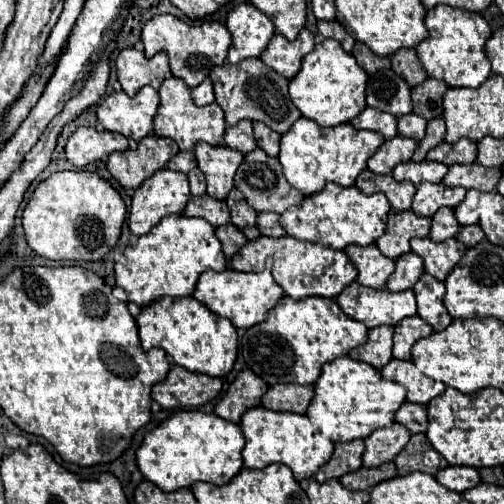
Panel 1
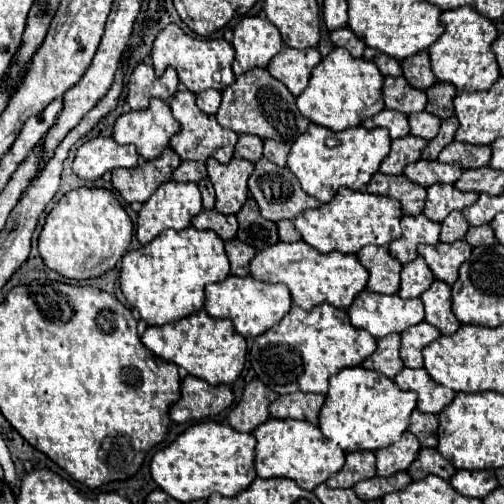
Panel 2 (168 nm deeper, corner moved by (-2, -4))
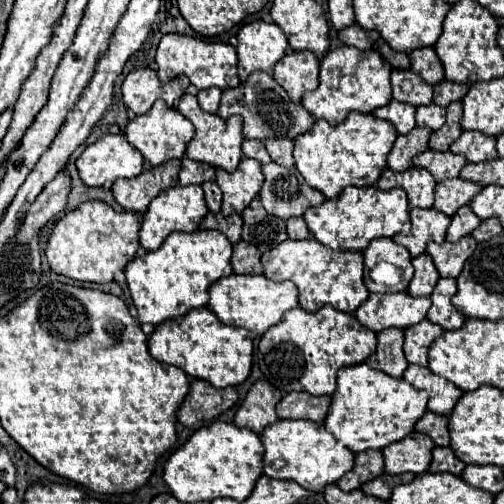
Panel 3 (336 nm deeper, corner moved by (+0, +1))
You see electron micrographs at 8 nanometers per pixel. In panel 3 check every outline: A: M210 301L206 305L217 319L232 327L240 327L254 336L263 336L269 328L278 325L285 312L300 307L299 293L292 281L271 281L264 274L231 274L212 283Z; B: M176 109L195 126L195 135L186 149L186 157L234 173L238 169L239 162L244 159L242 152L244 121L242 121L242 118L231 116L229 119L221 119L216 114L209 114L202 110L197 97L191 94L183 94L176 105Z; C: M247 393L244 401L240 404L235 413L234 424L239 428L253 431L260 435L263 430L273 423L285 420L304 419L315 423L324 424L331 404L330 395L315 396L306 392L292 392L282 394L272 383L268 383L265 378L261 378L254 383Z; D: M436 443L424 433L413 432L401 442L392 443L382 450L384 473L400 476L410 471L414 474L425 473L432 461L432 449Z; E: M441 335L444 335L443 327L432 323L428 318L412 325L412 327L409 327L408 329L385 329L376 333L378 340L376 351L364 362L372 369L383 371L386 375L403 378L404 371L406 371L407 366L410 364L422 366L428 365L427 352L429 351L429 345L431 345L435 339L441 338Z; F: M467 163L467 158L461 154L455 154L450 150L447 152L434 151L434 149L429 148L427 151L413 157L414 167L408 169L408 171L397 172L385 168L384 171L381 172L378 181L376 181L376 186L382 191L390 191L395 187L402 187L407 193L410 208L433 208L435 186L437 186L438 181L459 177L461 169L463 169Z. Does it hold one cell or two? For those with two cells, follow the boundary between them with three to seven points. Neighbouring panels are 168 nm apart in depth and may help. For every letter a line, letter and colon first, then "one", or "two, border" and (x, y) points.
A: one
B: one
C: two, border (284, 394), (275, 406), (276, 415), (280, 419)
D: one
E: two, border (404, 330), (402, 350), (404, 357), (410, 363)
F: two, border (414, 167), (424, 168), (437, 181)

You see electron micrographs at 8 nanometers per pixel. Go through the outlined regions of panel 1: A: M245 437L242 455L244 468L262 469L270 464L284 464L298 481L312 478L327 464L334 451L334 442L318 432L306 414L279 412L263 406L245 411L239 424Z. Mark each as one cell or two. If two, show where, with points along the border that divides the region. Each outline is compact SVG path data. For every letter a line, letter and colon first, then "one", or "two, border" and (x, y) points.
A: one

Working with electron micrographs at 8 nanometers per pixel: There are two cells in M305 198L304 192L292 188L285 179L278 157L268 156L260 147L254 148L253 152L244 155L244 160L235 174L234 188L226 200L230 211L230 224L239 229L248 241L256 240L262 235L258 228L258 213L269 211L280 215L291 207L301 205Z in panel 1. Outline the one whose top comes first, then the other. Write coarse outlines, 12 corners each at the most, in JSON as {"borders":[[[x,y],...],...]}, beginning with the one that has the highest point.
{"borders":[[[244,155],[234,187],[257,213],[280,215],[304,192],[287,182],[278,157]],[[232,188],[226,203],[230,224],[248,241],[262,235],[257,211],[238,188]]]}

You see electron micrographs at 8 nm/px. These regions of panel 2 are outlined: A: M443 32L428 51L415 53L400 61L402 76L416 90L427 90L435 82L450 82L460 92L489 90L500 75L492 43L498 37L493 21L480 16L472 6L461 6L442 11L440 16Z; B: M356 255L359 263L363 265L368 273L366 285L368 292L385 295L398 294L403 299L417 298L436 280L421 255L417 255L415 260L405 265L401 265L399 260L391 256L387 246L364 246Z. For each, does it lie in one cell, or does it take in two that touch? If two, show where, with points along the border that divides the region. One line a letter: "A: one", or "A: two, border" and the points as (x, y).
A: two, border (428, 51), (430, 69), (438, 80)
B: two, border (402, 265), (399, 279), (396, 293)

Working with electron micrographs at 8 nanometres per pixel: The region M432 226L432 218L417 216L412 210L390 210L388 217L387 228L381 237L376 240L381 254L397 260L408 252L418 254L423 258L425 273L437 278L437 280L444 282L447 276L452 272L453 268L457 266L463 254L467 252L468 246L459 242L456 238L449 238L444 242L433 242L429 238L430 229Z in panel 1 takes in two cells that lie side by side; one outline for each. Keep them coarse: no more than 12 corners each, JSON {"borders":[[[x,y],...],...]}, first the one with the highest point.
{"borders":[[[390,210],[376,240],[397,260],[412,252],[413,237],[428,238],[432,218]],[[413,237],[425,273],[444,282],[468,246],[456,238]]]}

